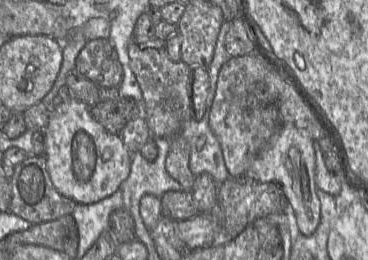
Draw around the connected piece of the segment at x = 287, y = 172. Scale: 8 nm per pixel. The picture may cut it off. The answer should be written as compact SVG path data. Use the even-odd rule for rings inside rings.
M281 124L271 140L252 158L244 176L258 182L277 183L294 210L300 234L310 236L320 221L320 201L315 179L314 141L294 124Z

